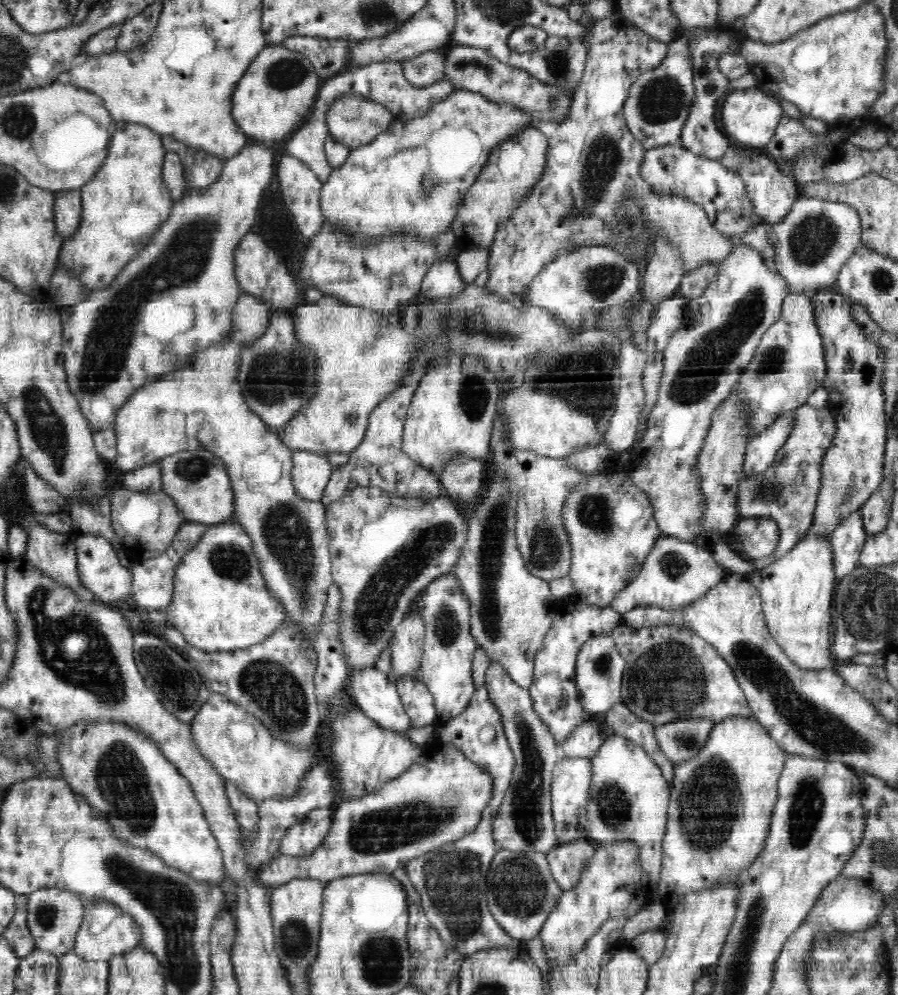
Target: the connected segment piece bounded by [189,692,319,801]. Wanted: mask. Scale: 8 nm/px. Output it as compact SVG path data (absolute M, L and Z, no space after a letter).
M211 693L189 727L195 748L212 763L214 770L224 779L235 782L255 801L293 797L299 791L301 780L317 764L316 744L298 750L297 746L274 738L258 718L220 693Z

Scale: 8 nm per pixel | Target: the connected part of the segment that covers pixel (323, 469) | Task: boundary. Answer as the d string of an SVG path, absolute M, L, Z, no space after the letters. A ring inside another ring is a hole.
M294 451L291 480L295 493L300 499L320 501L333 470L326 455Z

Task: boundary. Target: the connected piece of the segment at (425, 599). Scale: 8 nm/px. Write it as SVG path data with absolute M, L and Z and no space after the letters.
M453 573L432 581L416 602L416 610L425 624L419 678L432 693L437 725L466 710L475 693L472 663L478 645L471 633L470 609L470 601L461 592L459 580Z

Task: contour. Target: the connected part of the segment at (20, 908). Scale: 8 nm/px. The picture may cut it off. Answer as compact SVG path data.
M28 895L17 896L14 919L1 935L9 942L20 961L35 950L35 940L28 929Z

